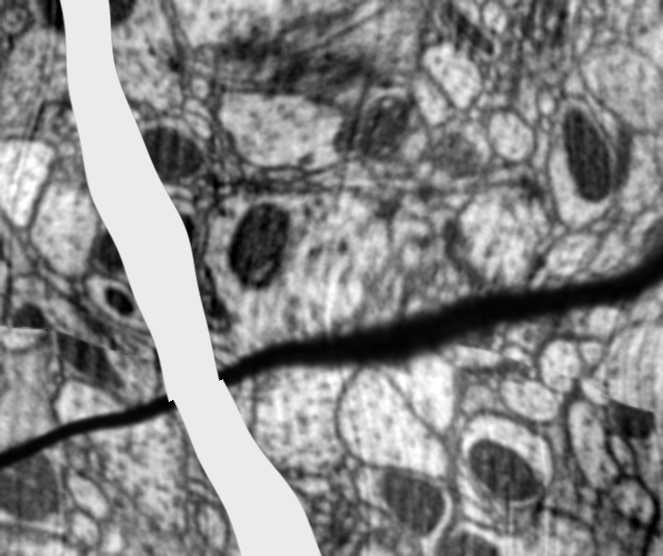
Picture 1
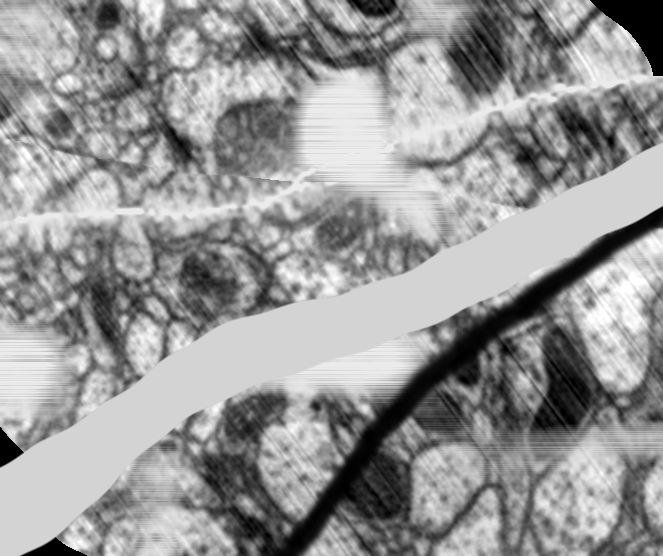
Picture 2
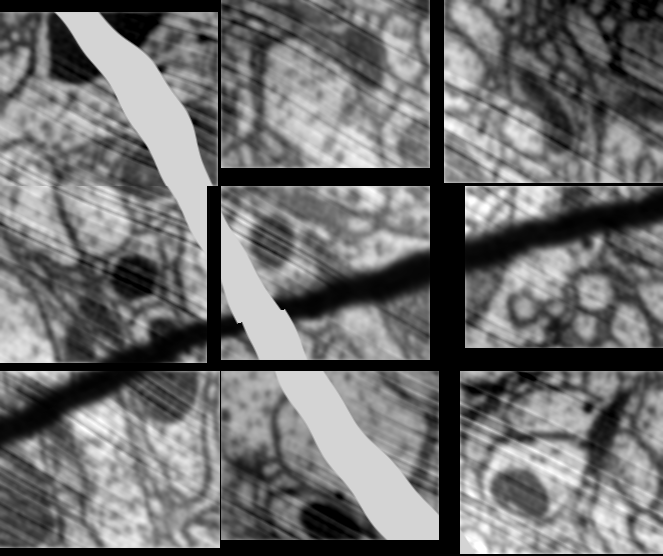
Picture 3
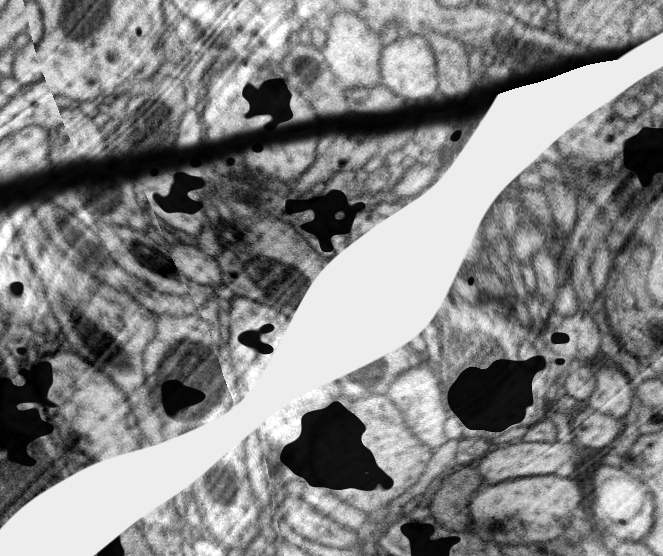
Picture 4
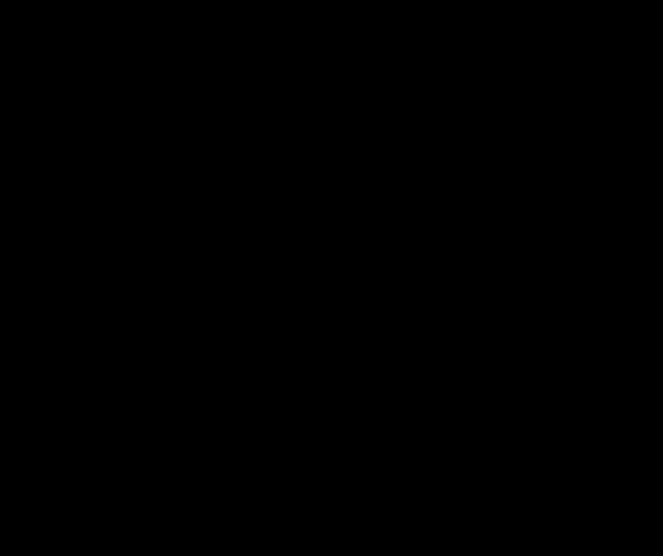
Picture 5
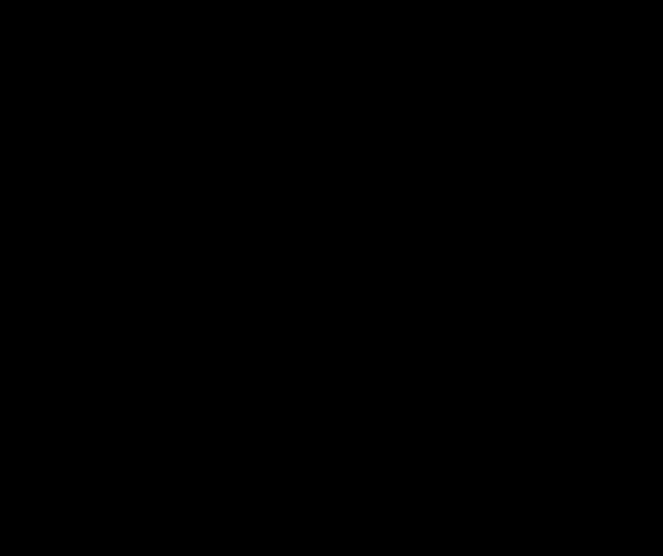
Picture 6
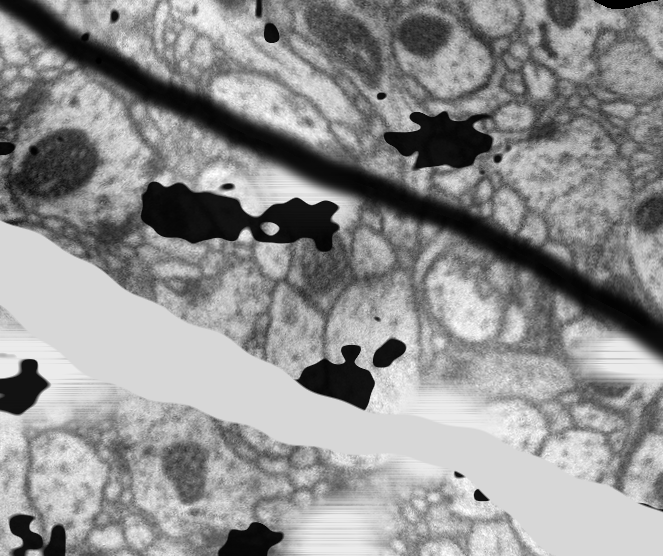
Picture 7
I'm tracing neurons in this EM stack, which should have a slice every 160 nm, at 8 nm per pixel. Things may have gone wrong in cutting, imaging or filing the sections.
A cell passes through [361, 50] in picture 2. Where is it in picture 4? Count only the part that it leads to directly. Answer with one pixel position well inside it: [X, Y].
[449, 501]

